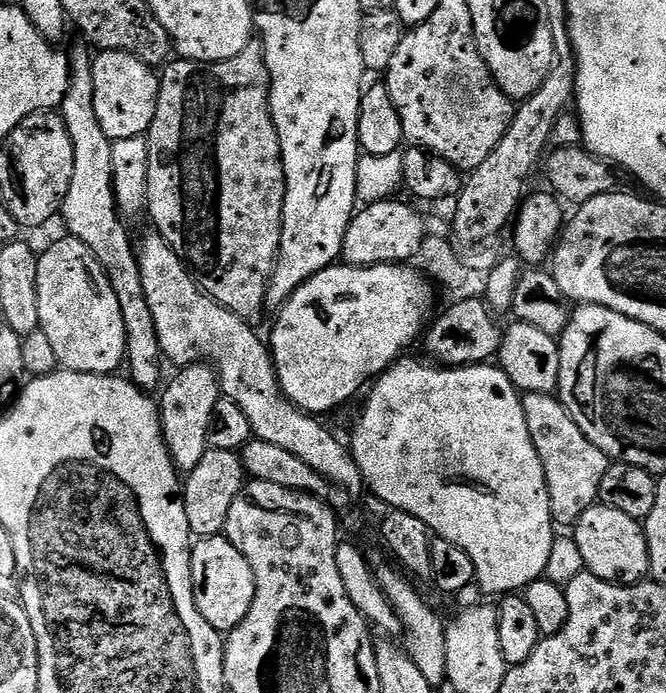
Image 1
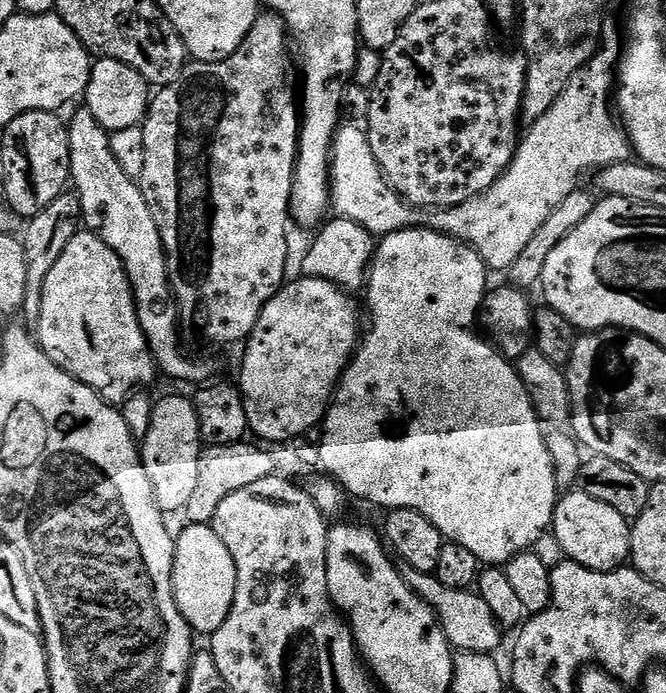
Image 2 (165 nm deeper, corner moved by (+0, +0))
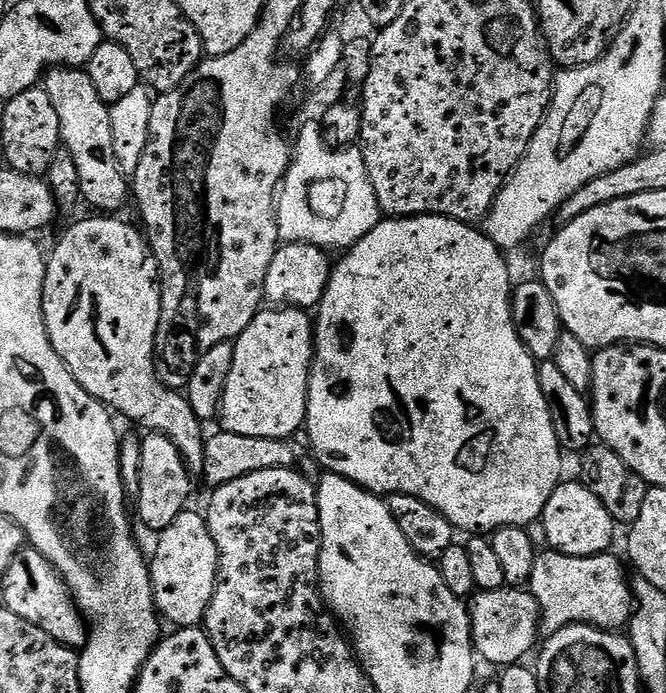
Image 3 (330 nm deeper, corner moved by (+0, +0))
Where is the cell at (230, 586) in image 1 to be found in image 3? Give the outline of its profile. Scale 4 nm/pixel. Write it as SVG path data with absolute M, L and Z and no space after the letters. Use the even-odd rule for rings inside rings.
M192 511L180 512L178 518L159 533L156 553L150 556L156 611L176 628L203 625L210 598L216 589L218 546L214 546L214 538L210 538L207 519Z

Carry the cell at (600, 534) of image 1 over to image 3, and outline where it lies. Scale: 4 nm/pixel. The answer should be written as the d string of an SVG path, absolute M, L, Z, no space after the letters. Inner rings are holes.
M561 482L550 494L550 502L546 502L546 510L542 517L546 526L548 548L554 552L571 556L599 556L607 553L612 544L612 535L618 531L618 525L612 515L598 502L598 498L586 485L579 482Z

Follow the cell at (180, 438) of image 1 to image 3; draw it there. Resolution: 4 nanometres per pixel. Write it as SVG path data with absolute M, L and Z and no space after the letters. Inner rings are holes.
M161 432L145 435L141 442L141 493L134 503L134 512L153 534L164 531L180 512L189 507L188 495L192 492L193 473L188 471L182 454L174 442Z

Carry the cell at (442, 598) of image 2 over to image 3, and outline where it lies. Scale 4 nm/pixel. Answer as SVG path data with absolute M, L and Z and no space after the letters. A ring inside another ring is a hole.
M523 587L477 591L468 604L468 613L472 615L472 647L481 661L489 660L499 666L519 664L532 647L537 647L536 636L541 635L540 607L531 591Z

